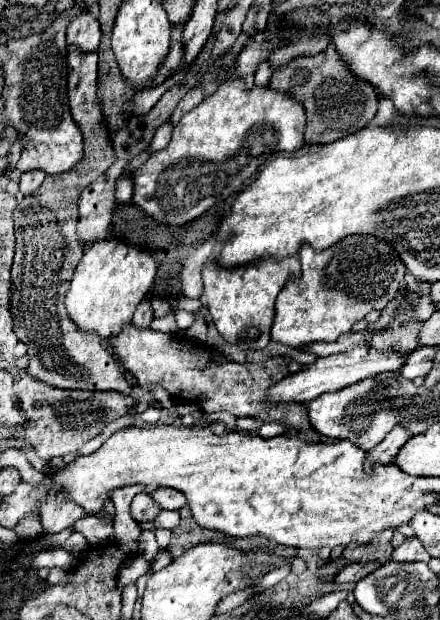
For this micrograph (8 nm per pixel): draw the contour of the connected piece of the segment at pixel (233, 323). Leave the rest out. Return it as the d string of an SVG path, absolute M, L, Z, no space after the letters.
M298 259L284 261L284 265L272 265L272 261L260 261L260 265L248 265L248 269L220 269L218 265L212 265L208 261L208 265L204 267L204 273L202 273L204 295L200 301L208 307L216 329L228 343L232 343L240 349L264 349L270 343L268 333L272 327L272 313L274 313L276 297L292 277L300 277L300 261Z

